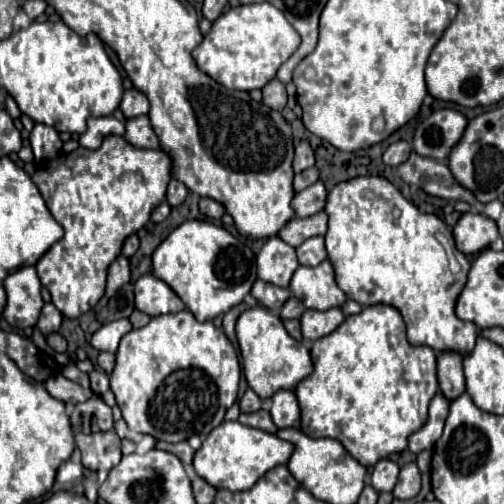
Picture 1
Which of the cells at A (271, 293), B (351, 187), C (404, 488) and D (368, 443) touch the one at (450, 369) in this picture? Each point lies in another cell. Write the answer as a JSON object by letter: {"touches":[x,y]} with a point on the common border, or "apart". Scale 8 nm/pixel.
{"A":"apart","B":{"touches":[451,350]},"C":"apart","D":{"touches":[436,373]}}

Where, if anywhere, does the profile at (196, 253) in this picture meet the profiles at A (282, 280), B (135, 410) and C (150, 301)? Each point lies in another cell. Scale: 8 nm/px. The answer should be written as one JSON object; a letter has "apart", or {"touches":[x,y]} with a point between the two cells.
{"A":{"touches":[256,268]},"B":{"touches":[196,318]},"C":{"touches":[171,289]}}

